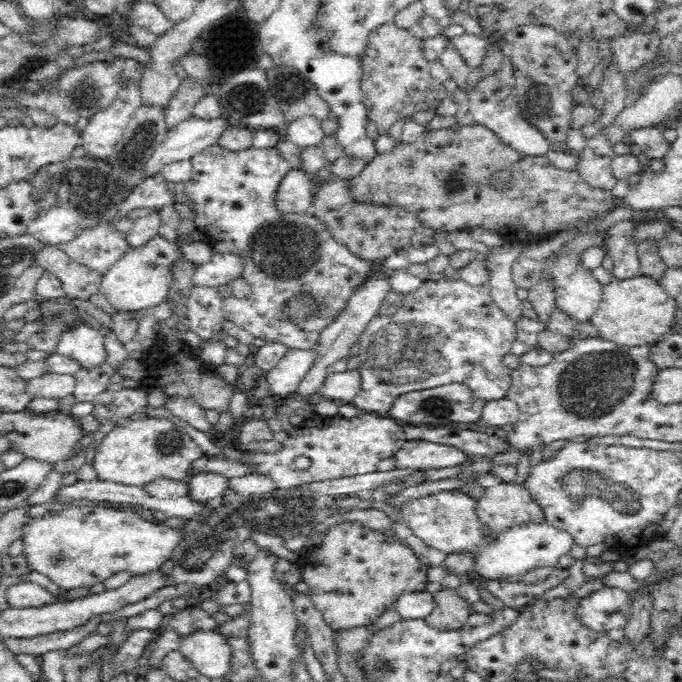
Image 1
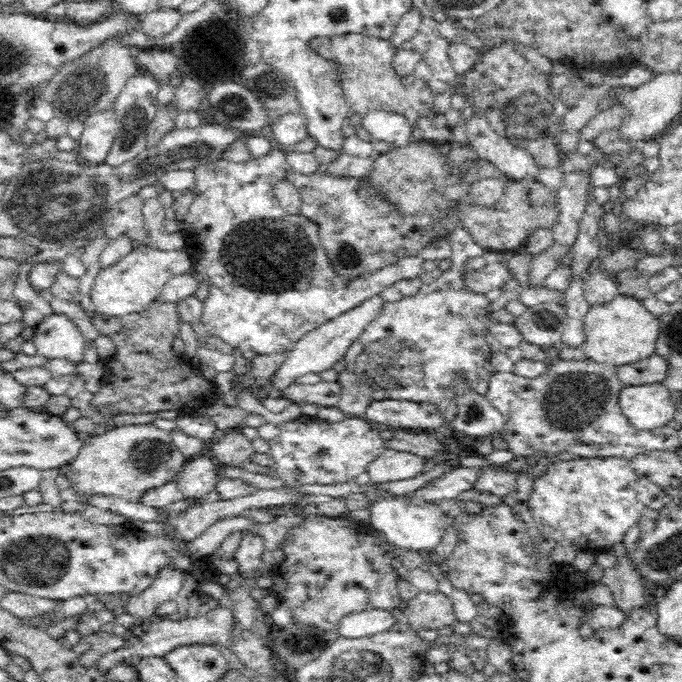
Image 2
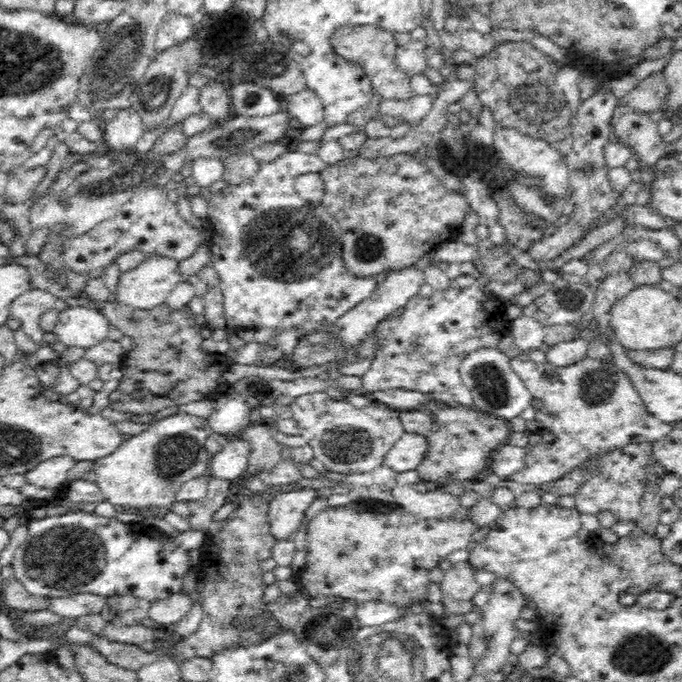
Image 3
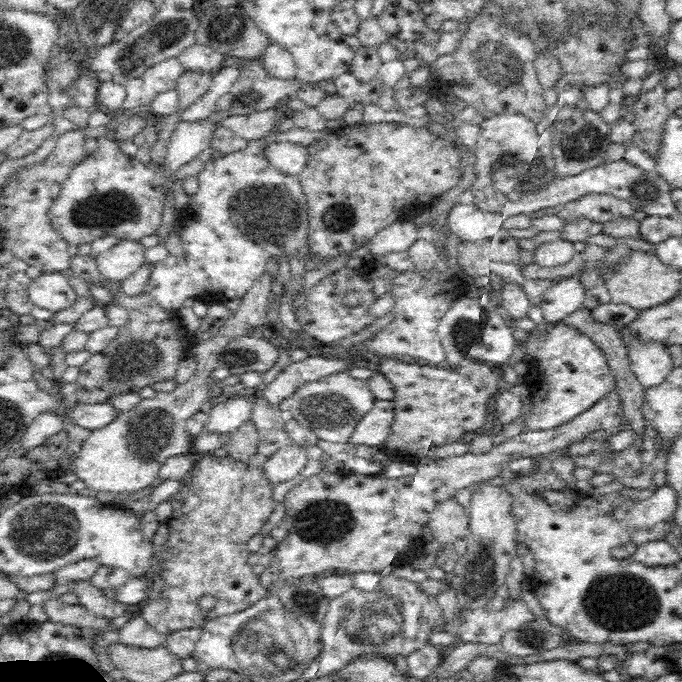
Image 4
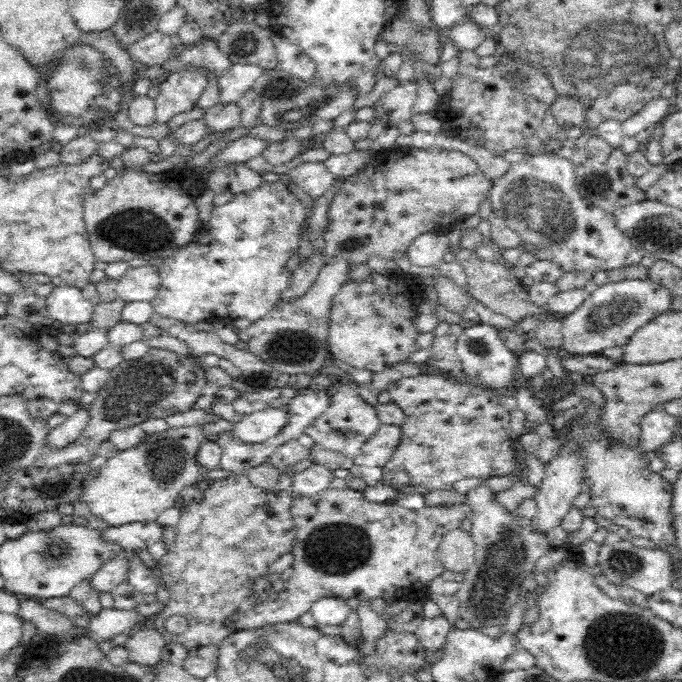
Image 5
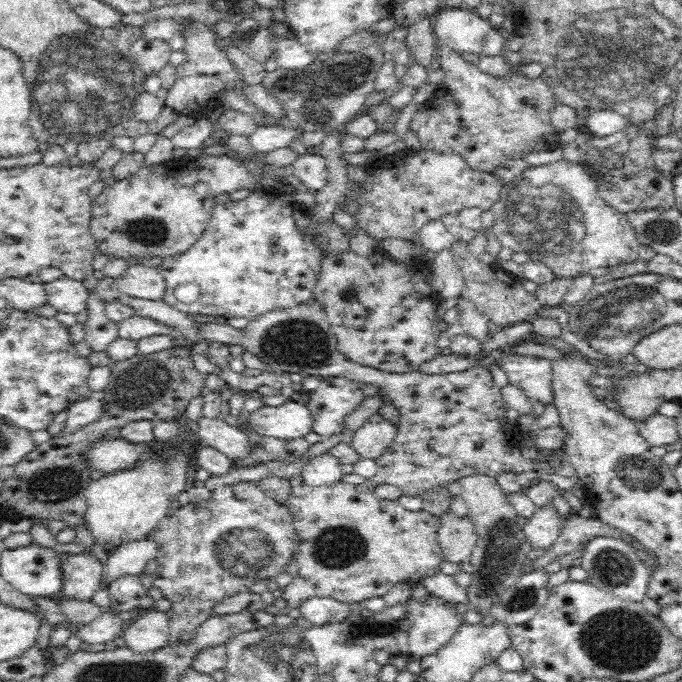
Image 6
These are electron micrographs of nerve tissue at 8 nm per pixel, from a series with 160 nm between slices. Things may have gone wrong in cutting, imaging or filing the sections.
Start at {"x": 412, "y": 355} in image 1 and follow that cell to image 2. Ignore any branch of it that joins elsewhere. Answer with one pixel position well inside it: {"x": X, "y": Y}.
{"x": 412, "y": 351}

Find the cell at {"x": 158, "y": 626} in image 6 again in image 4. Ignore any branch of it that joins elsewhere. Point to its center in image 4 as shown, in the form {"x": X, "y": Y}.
{"x": 136, "y": 632}

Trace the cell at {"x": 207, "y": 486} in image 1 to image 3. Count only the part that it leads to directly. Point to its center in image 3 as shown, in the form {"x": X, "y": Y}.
{"x": 231, "y": 464}

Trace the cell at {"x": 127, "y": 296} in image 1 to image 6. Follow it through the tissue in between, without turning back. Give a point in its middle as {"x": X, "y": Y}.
{"x": 146, "y": 283}

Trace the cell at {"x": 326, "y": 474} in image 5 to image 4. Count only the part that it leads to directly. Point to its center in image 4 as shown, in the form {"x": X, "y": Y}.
{"x": 285, "y": 464}

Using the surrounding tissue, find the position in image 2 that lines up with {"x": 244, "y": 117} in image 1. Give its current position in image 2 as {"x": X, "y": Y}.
{"x": 230, "y": 126}

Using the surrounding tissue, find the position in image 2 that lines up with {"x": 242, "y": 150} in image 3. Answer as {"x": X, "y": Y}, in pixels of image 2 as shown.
{"x": 223, "y": 156}

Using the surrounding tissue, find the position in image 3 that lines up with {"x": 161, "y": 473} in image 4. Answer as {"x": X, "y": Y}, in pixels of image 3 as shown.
{"x": 182, "y": 499}

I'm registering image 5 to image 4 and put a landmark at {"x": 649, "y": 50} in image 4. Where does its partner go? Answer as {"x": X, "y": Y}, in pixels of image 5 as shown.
{"x": 665, "y": 97}

